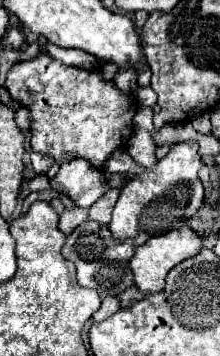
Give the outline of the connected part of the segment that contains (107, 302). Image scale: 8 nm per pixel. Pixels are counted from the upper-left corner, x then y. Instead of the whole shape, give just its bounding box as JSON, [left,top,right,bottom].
[92,296,120,322]

